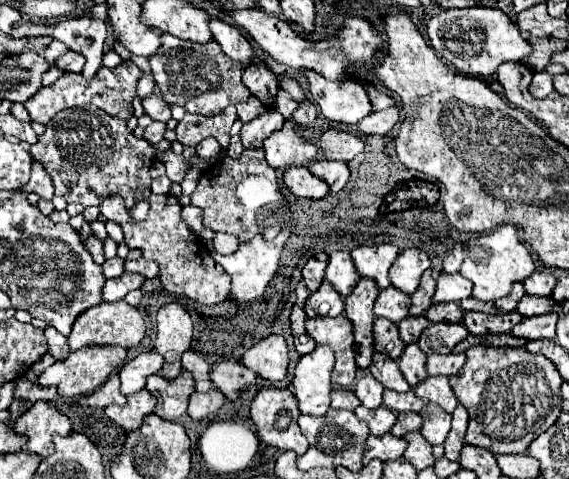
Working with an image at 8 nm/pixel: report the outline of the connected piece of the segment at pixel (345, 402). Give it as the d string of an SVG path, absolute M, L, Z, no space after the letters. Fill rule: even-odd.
M333 389L331 391L331 407L333 409L347 409L355 411L359 407L359 399L353 395L351 389Z

